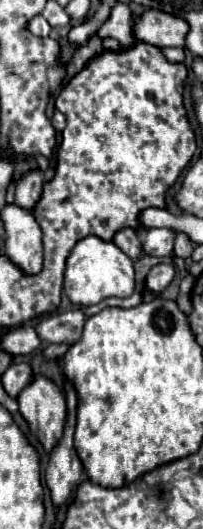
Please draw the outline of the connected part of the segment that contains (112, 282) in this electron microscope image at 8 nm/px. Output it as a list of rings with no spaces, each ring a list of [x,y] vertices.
[[[89,235],[73,247],[67,259],[65,283],[63,283],[63,291],[71,299],[73,305],[91,307],[91,305],[101,303],[107,297],[123,299],[123,297],[129,297],[133,289],[135,289],[133,261],[115,243],[107,243],[95,235]]]

